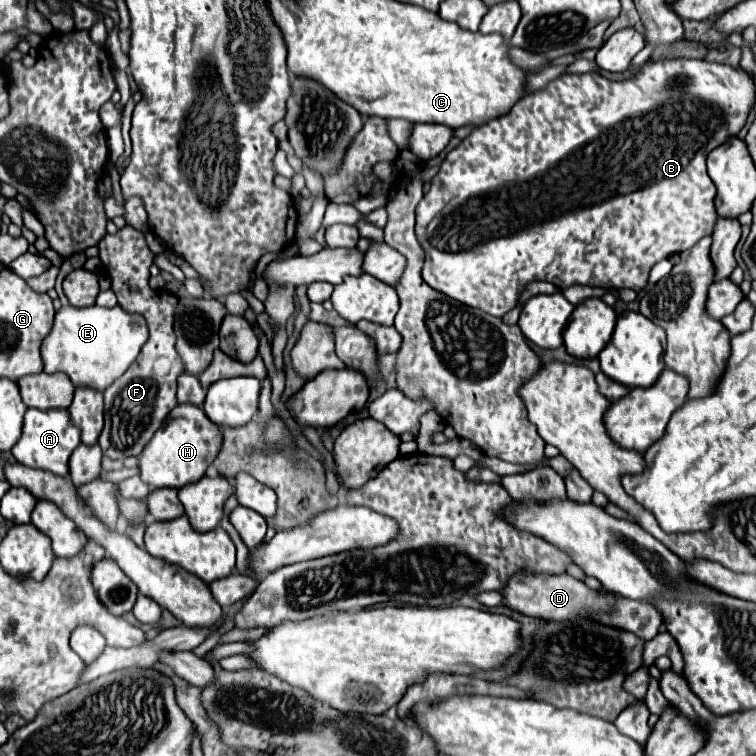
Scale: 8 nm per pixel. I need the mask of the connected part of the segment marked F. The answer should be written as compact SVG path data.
M125 226L117 234L107 234L97 248L119 304L127 312L143 314L149 326L149 340L141 348L139 358L105 390L105 428L99 446L111 460L123 460L127 456L139 456L143 446L163 426L167 414L177 406L177 376L183 374L183 364L175 350L173 322L179 300L169 290L151 290L149 266L155 256L139 230Z

